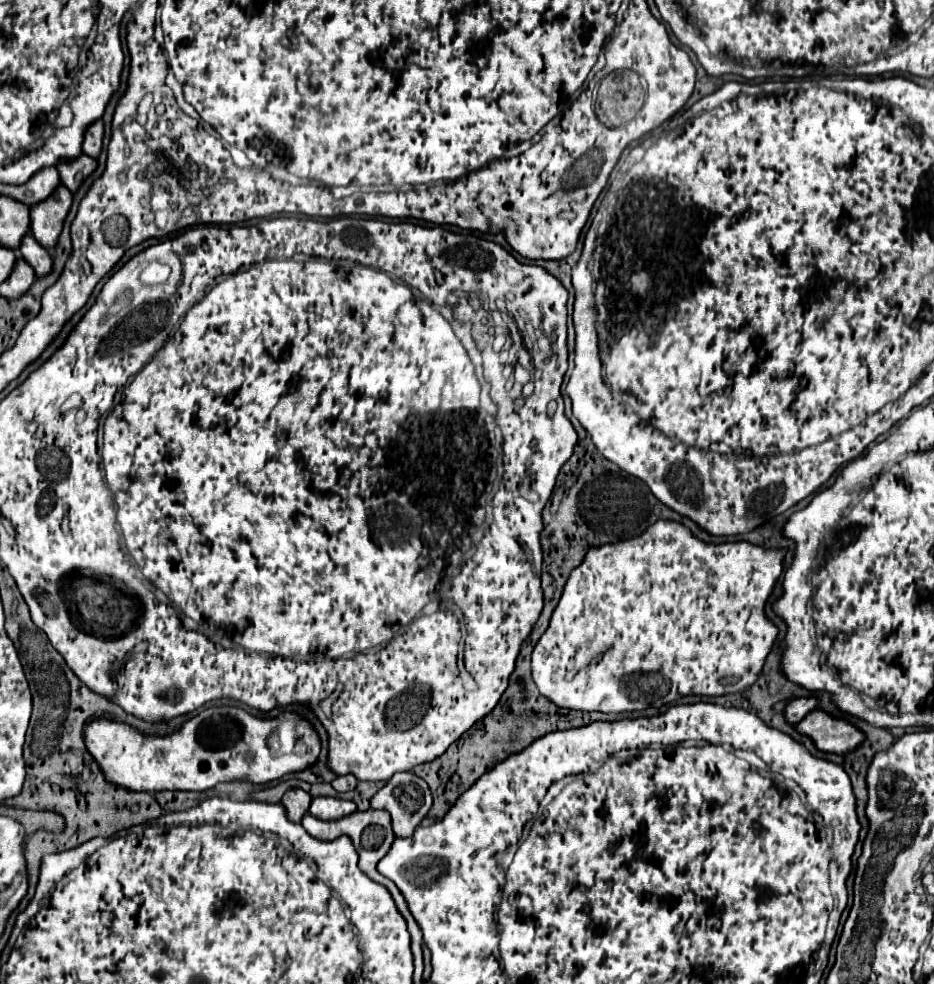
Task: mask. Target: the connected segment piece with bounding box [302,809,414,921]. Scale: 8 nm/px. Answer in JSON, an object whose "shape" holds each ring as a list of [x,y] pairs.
{"shape":[[[374,809],[356,811],[356,813],[352,813],[352,815],[348,815],[348,817],[340,819],[340,821],[320,821],[320,819],[312,817],[312,815],[306,815],[306,817],[302,819],[302,825],[304,825],[304,829],[308,831],[308,835],[312,835],[312,837],[316,837],[316,839],[320,839],[320,841],[332,841],[332,839],[336,839],[336,837],[340,837],[340,835],[350,837],[352,843],[354,843],[354,847],[356,847],[356,851],[358,851],[358,855],[360,855],[358,867],[360,867],[372,881],[384,885],[384,887],[390,891],[392,899],[396,901],[398,911],[402,913],[402,917],[404,917],[406,921],[414,919],[412,913],[408,911],[408,905],[406,905],[406,901],[402,899],[402,893],[398,891],[398,887],[396,887],[390,879],[386,879],[384,875],[380,875],[380,873],[376,871],[376,863],[388,853],[388,849],[390,849],[390,845],[392,845],[392,841],[394,841],[394,831],[392,831],[390,815],[388,815],[386,811],[374,811]]]}

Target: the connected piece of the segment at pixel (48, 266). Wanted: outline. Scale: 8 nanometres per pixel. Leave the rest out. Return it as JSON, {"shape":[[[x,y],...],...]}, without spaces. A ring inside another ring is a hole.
{"shape":[[[26,235],[22,239],[20,253],[26,259],[26,263],[36,271],[36,277],[44,277],[44,275],[52,273],[52,257],[50,257],[50,253],[40,243],[36,243],[36,239],[32,235]]]}

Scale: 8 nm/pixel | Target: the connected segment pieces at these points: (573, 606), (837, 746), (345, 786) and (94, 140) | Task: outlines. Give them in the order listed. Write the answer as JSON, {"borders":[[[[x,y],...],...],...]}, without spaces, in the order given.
{"borders":[[[[656,521],[652,527],[648,527],[648,531],[644,531],[636,539],[590,549],[582,565],[572,571],[564,587],[564,593],[558,601],[558,607],[552,613],[550,627],[534,647],[532,677],[538,685],[538,691],[558,707],[580,711],[602,711],[602,713],[630,713],[630,711],[644,711],[648,707],[660,709],[686,695],[726,695],[744,691],[758,679],[758,673],[764,667],[764,659],[770,653],[778,635],[778,629],[764,615],[764,605],[774,589],[776,579],[782,573],[782,559],[784,551],[762,549],[746,541],[706,545],[704,541],[690,535],[690,531],[676,521]]],[[[820,709],[810,711],[798,725],[796,731],[800,735],[806,735],[814,741],[816,749],[824,753],[836,753],[844,755],[852,749],[856,749],[862,741],[864,735],[856,727],[852,727],[844,719],[836,719]]],[[[342,775],[332,781],[332,787],[336,791],[352,791],[352,789],[356,789],[356,785],[358,785],[358,779],[354,775]]],[[[96,121],[88,127],[86,137],[84,137],[84,153],[92,155],[94,159],[98,159],[100,151],[102,151],[102,139],[104,139],[104,125],[102,121]]]]}

